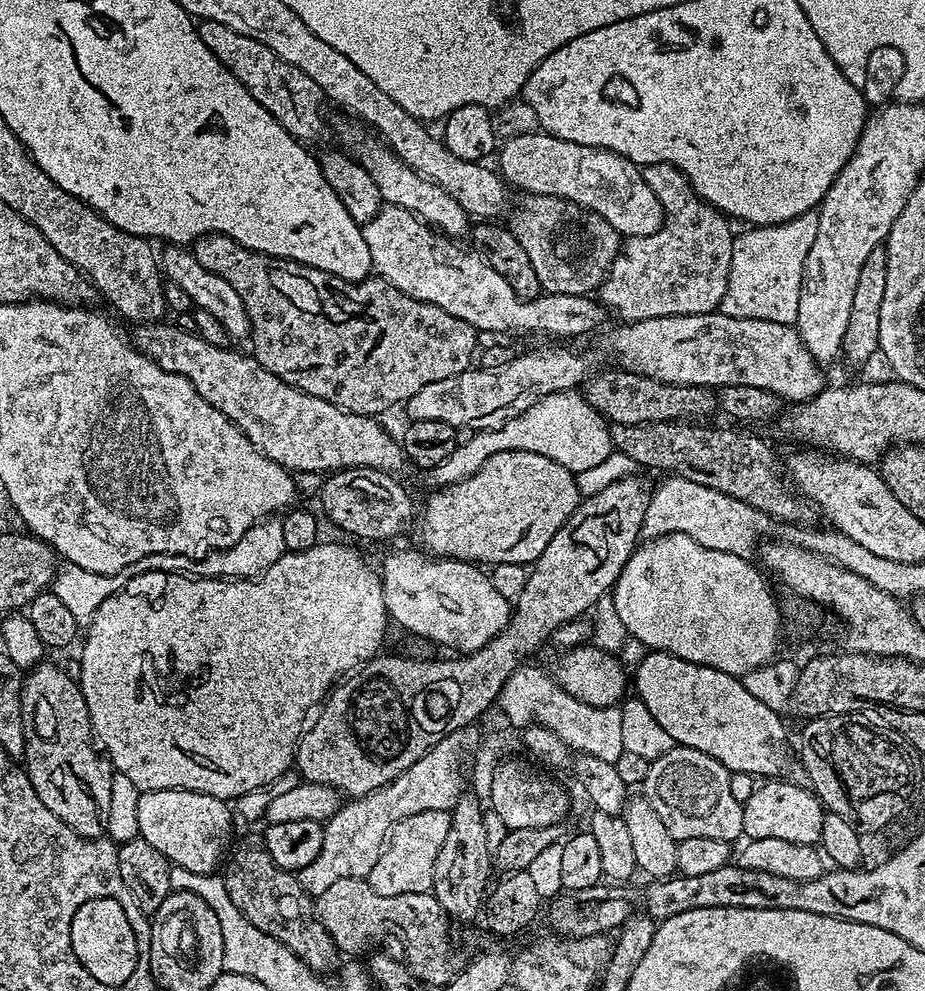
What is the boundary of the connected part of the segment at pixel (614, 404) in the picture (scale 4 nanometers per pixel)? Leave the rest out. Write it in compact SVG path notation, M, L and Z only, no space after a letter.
M623 370L616 372L600 372L589 375L582 385L584 401L594 411L600 413L612 424L649 424L651 420L679 420L681 422L704 422L707 416L717 415L718 396L711 388L694 386L693 384L667 384L654 378L646 378L642 374L634 374Z

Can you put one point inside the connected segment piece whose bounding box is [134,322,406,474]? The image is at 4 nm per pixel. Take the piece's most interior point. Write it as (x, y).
(303, 434)

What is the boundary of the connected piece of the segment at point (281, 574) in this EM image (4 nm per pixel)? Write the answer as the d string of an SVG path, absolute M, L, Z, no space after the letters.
M317 542L305 552L285 551L284 556L274 562L274 566L270 566L255 578L172 574L167 577L168 585L157 604L147 604L142 597L131 596L128 590L121 590L106 598L106 602L96 608L92 622L86 628L88 637L84 640L84 649L80 652L78 683L86 698L95 739L102 748L104 743L109 756L107 759L116 772L126 774L126 778L130 778L136 788L145 792L181 788L232 802L235 796L236 799L243 798L255 788L267 788L293 767L296 745L300 743L309 719L308 711L312 707L315 709L331 693L341 677L367 664L381 651L380 643L384 640L384 631L390 628L390 617L377 569L368 568L367 562L348 544L324 543Z

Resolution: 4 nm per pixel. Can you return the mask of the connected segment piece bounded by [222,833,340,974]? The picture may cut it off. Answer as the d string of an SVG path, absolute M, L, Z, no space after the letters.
M259 833L250 834L238 842L227 859L226 874L222 876L234 906L258 930L282 942L313 971L326 974L333 967L334 970L340 952L317 918L313 897L302 889L299 879L293 873L282 870L274 862Z

